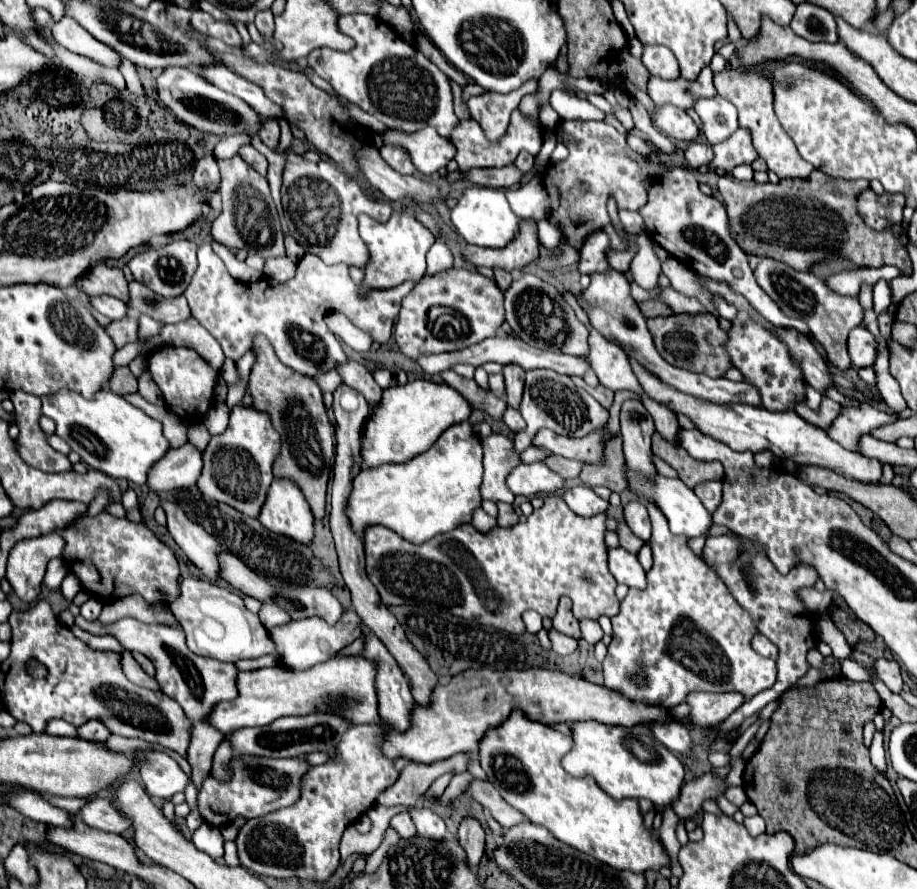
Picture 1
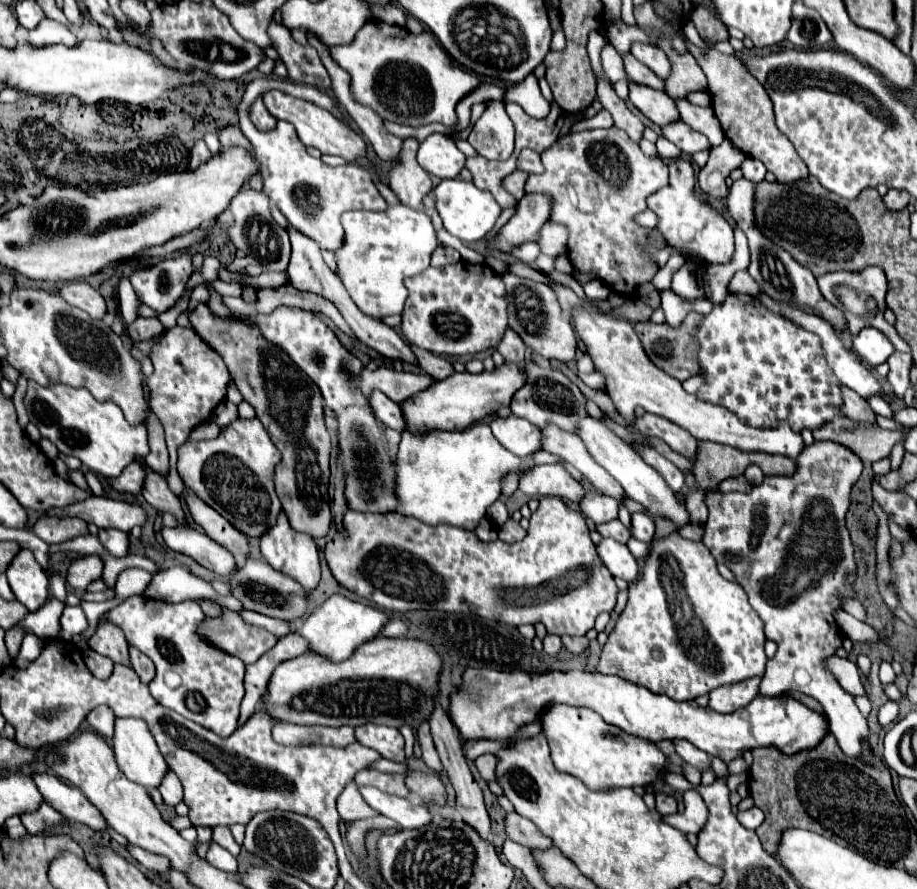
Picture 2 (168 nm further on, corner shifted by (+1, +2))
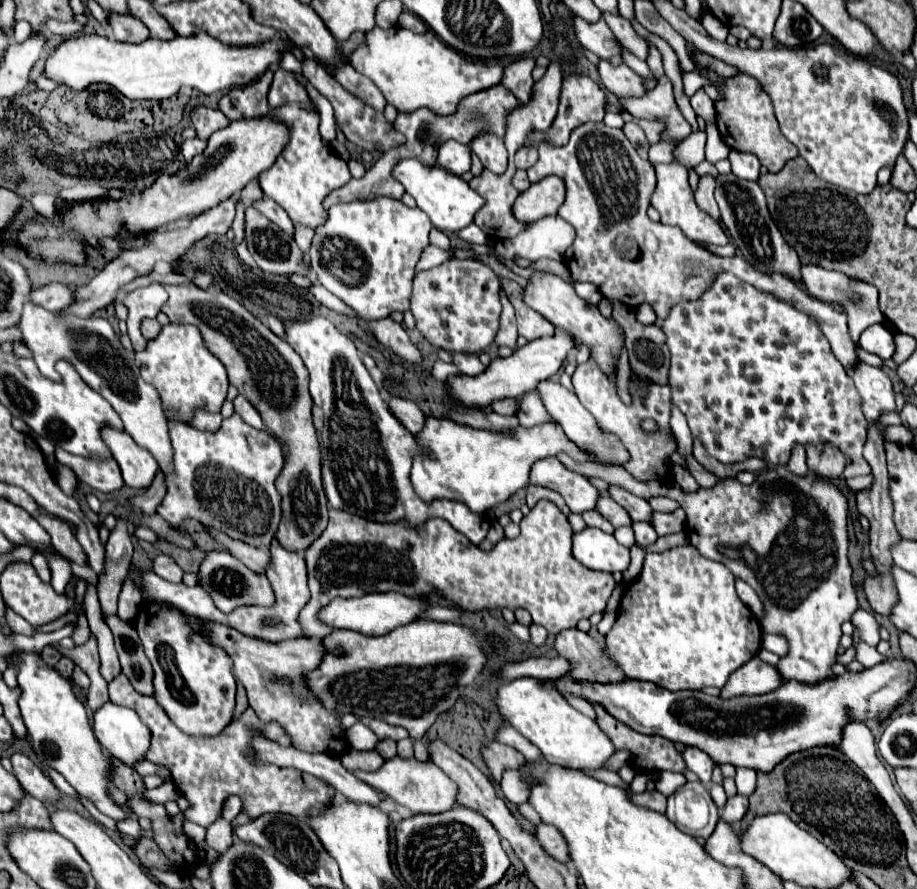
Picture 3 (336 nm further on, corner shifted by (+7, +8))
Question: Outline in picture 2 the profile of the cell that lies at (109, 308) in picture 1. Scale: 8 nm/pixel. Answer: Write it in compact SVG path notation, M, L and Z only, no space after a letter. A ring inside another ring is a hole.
M73 281L73 283L63 285L59 289L59 295L67 303L93 315L93 319L105 319L105 315L107 315L107 301L101 297L101 293L97 289L93 289L85 281Z

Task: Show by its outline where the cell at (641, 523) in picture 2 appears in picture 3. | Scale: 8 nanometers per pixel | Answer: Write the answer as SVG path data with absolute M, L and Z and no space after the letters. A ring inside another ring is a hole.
M633 523L633 531L635 531L637 543L643 545L643 547L657 541L657 533L655 533L653 525L649 525L649 523Z

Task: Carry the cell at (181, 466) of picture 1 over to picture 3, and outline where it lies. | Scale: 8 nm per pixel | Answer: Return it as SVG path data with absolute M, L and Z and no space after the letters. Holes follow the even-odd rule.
M55 449L55 457L61 465L69 467L75 477L77 477L77 487L75 488L74 498L79 501L78 487L81 483L101 491L101 493L111 493L121 489L123 477L119 471L119 465L115 459L99 459L99 457L75 457L63 449Z

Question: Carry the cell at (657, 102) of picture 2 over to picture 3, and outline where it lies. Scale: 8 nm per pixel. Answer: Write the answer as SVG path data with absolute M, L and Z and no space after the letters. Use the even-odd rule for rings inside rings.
M601 59L597 65L597 71L599 71L601 83L617 97L639 97L645 93L641 77L625 63L613 67L607 59Z

